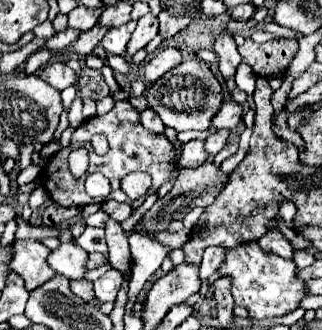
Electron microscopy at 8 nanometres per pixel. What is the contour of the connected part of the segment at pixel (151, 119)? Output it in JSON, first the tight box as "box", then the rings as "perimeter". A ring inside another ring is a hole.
{"box":[140,108,166,134],"perimeter":[[[146,108],[144,112],[142,112],[142,116],[140,116],[140,122],[142,122],[142,126],[144,128],[148,128],[148,130],[152,130],[154,134],[164,134],[164,130],[166,130],[166,126],[164,126],[164,122],[150,110],[150,108]]]}

